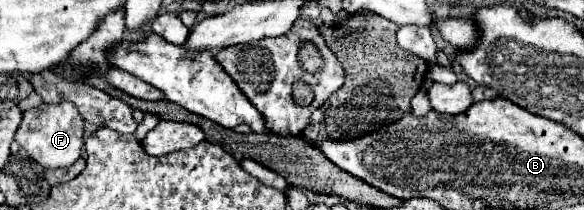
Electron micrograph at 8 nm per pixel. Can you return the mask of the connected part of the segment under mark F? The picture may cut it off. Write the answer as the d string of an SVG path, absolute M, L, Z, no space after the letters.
M72 102L60 104L42 104L24 114L18 130L16 142L26 150L26 154L38 162L42 168L68 168L82 154L82 136L84 136L84 120L78 114Z

